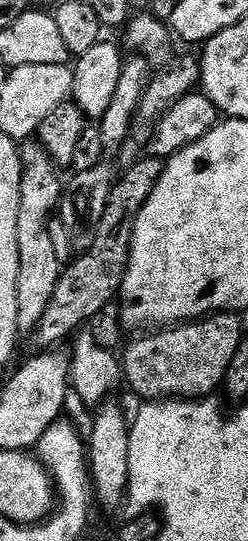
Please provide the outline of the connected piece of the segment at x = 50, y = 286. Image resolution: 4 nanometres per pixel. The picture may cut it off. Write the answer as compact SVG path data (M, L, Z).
M38 139L22 141L19 156L23 159L23 173L21 210L17 214L17 254L21 258L21 270L17 270L17 322L20 333L31 334L41 322L41 314L45 314L45 306L49 306L49 298L53 298L53 290L57 290L65 267L64 261L57 258L47 225L56 215L65 180L59 177L60 169L51 161Z

